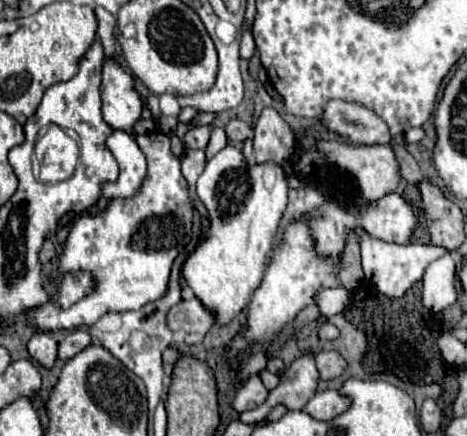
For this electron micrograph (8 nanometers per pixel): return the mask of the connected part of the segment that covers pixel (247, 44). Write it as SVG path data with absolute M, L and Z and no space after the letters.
M244 28L242 30L242 42L240 42L240 56L244 58L244 60L250 60L252 58L252 54L254 54L254 38L252 38L252 34Z

